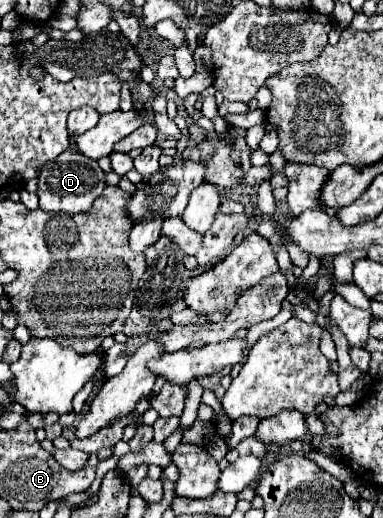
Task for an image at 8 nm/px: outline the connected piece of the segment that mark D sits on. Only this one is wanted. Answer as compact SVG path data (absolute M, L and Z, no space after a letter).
M69 148L41 168L41 174L37 178L39 208L45 212L67 212L67 214L87 212L95 196L99 196L99 192L103 192L103 188L107 186L103 176L105 172L99 168L95 160L87 160L85 156L79 156L79 152L71 152Z

